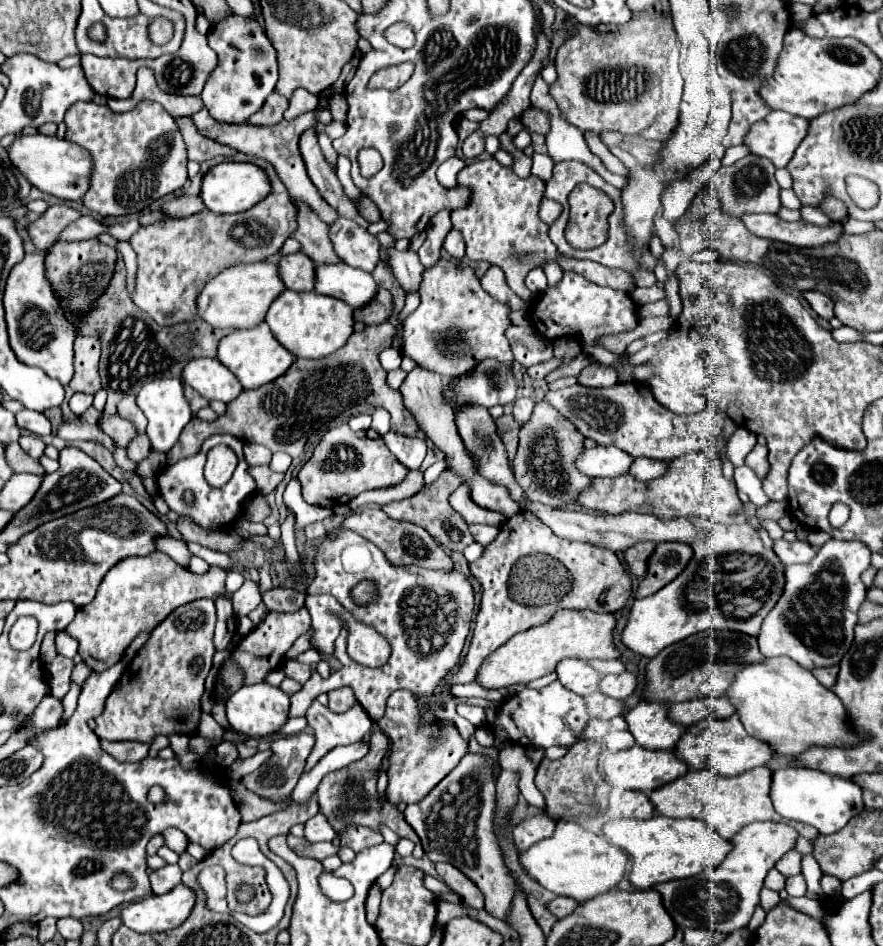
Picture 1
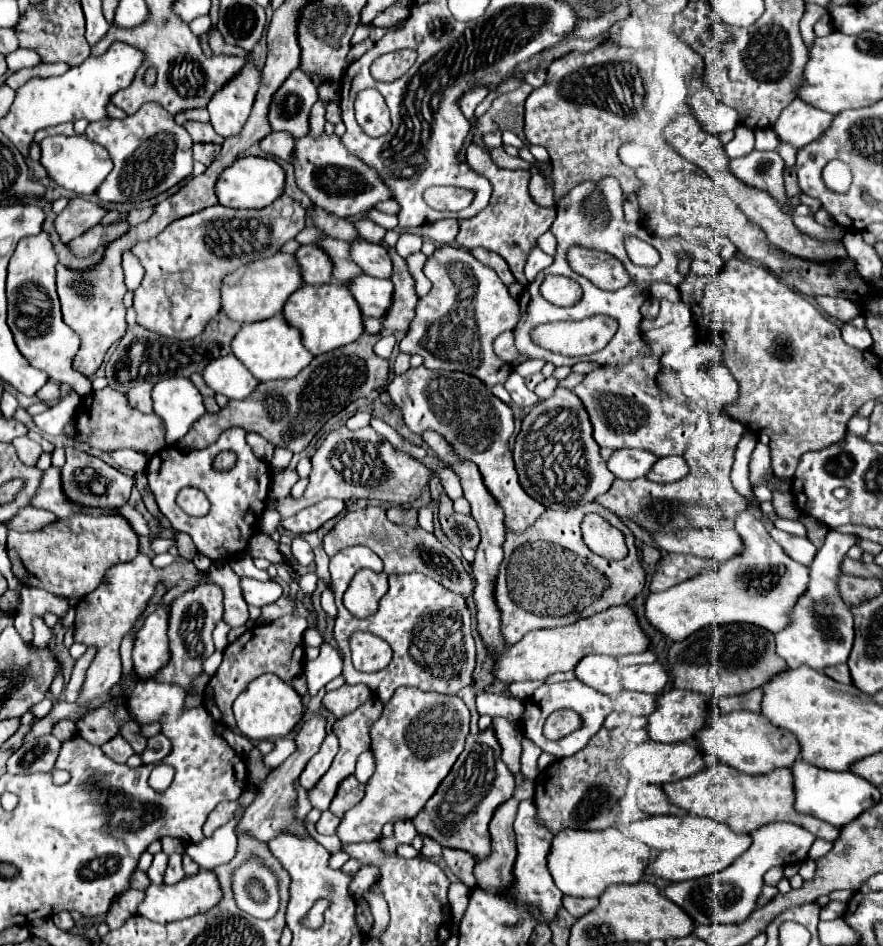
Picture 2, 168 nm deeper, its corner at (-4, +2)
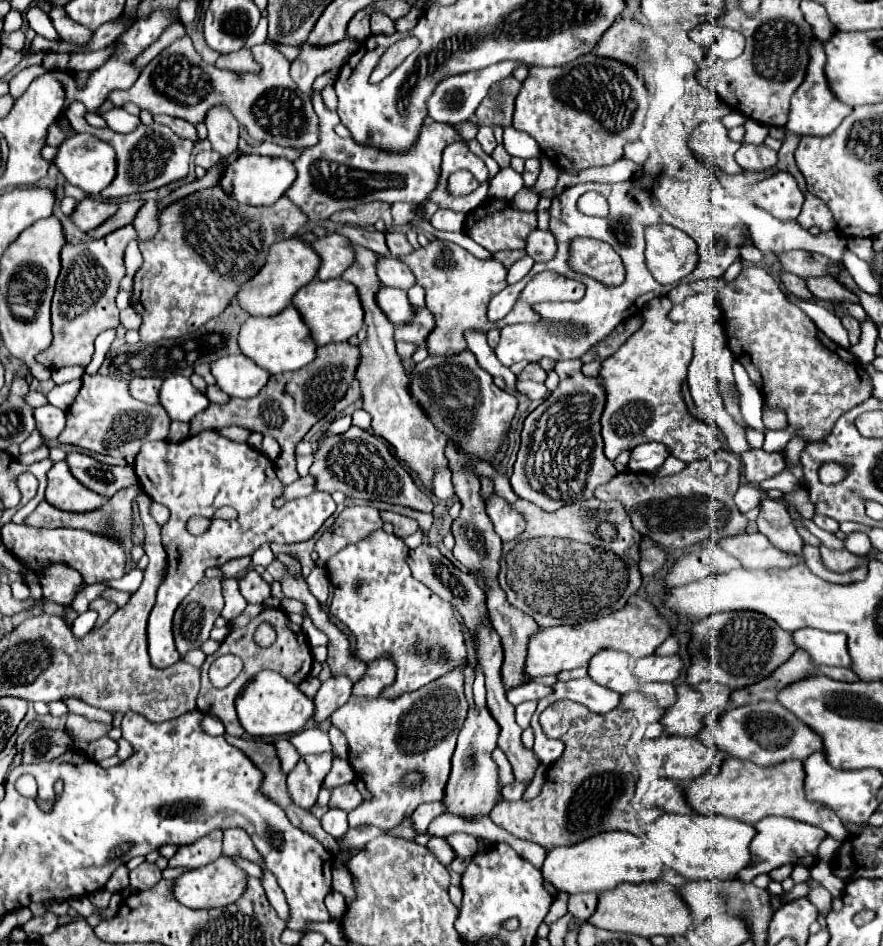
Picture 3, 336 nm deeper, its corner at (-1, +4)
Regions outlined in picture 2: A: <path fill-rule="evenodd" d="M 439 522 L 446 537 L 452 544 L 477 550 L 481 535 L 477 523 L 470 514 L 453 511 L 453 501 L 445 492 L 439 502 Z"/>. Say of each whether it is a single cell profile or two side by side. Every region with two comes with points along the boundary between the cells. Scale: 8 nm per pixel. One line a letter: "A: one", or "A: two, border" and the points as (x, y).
A: one

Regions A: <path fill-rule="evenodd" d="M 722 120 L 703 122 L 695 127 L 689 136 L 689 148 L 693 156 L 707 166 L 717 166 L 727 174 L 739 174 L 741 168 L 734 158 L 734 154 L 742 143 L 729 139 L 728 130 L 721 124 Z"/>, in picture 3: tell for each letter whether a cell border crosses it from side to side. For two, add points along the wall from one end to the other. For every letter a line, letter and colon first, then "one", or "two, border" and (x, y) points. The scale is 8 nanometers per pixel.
A: one

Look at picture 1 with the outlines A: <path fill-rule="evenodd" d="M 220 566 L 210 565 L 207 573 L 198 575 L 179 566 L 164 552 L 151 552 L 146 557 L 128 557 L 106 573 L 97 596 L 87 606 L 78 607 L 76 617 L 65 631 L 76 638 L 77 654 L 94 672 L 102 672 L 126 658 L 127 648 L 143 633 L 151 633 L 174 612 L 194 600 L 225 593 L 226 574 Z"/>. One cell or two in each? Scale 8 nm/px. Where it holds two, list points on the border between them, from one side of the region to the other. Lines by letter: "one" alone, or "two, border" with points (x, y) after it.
A: one

